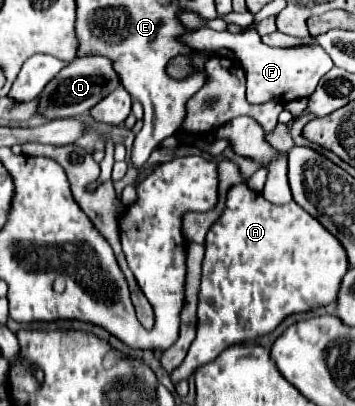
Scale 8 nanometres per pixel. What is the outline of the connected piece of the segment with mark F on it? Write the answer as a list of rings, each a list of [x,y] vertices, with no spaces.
[[[202,28],[198,32],[190,32],[186,38],[188,46],[196,46],[200,52],[216,52],[222,48],[228,48],[236,54],[236,60],[240,60],[246,76],[246,96],[250,104],[264,104],[264,102],[290,102],[296,98],[306,98],[312,94],[320,78],[332,70],[330,56],[318,46],[318,44],[304,44],[294,48],[270,48],[262,42],[260,34],[256,30],[244,30],[238,34],[232,32],[216,32],[210,28]]]

